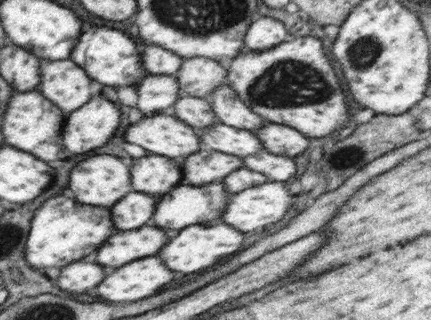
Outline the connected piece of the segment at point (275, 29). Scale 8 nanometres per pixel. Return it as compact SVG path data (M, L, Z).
M261 18L251 24L246 34L246 50L269 50L287 38L287 30L279 20Z

